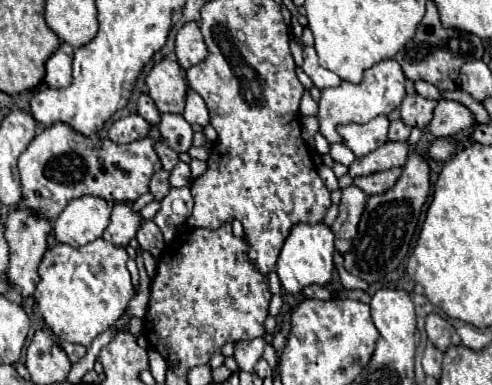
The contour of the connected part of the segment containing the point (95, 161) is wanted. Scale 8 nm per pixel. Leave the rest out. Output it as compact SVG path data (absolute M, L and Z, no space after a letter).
M66 123L42 129L18 159L22 201L32 213L44 219L56 219L72 199L84 195L102 197L108 203L132 203L148 193L150 177L162 169L154 151L156 141L162 141L156 125L150 125L146 137L126 145L100 137L84 137Z

